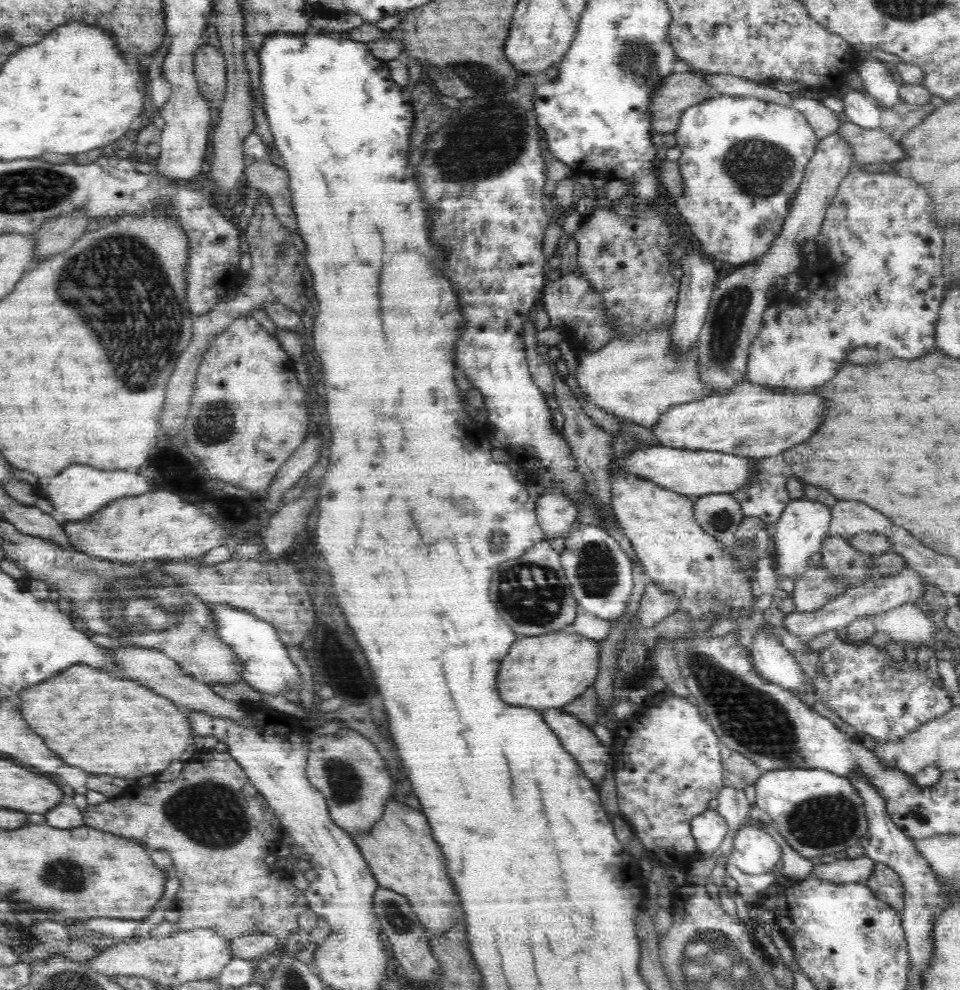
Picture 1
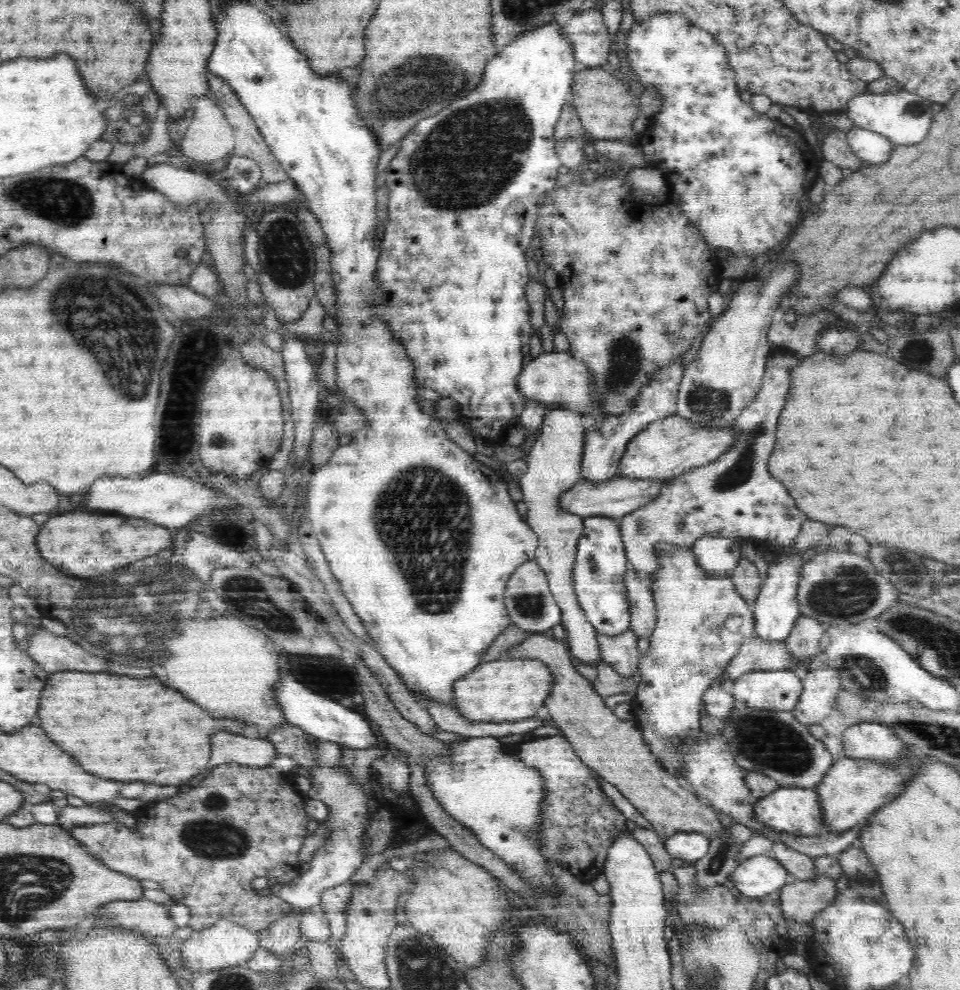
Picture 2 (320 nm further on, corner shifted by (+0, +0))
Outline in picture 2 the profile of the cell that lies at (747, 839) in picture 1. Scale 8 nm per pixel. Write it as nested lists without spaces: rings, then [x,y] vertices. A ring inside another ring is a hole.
[[[761,854],[742,861],[729,878],[737,894],[759,899],[786,885],[788,873],[770,854]]]

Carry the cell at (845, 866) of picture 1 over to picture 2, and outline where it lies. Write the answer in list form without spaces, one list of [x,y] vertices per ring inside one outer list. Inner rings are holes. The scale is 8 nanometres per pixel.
[[[818,872],[814,880],[797,880],[780,890],[780,908],[786,922],[810,925],[820,910],[836,898],[836,882]]]

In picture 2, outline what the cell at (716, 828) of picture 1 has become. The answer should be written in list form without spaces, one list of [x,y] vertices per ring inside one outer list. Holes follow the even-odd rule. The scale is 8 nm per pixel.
[[[678,832],[662,841],[671,858],[680,858],[686,862],[701,859],[709,849],[711,841],[701,832]]]

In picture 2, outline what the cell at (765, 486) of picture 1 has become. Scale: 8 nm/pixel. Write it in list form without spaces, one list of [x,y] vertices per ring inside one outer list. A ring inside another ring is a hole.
[[[785,347],[773,349],[766,360],[762,388],[755,396],[756,400],[744,408],[740,416],[733,421],[732,425],[737,430],[737,437],[731,447],[714,462],[673,477],[668,484],[658,491],[658,496],[654,500],[616,520],[620,528],[629,567],[637,572],[648,586],[652,588],[652,583],[655,582],[654,572],[658,570],[661,562],[659,544],[668,543],[668,545],[678,545],[678,547],[692,550],[699,539],[710,536],[729,537],[738,541],[753,541],[769,548],[780,545],[788,549],[799,536],[807,518],[801,510],[798,510],[797,504],[794,504],[794,499],[788,496],[786,488],[768,474],[766,466],[768,466],[768,458],[770,458],[774,444],[776,444],[776,422],[778,422],[780,410],[784,408],[784,400],[786,400],[791,387],[791,370],[803,358],[803,355]]]

